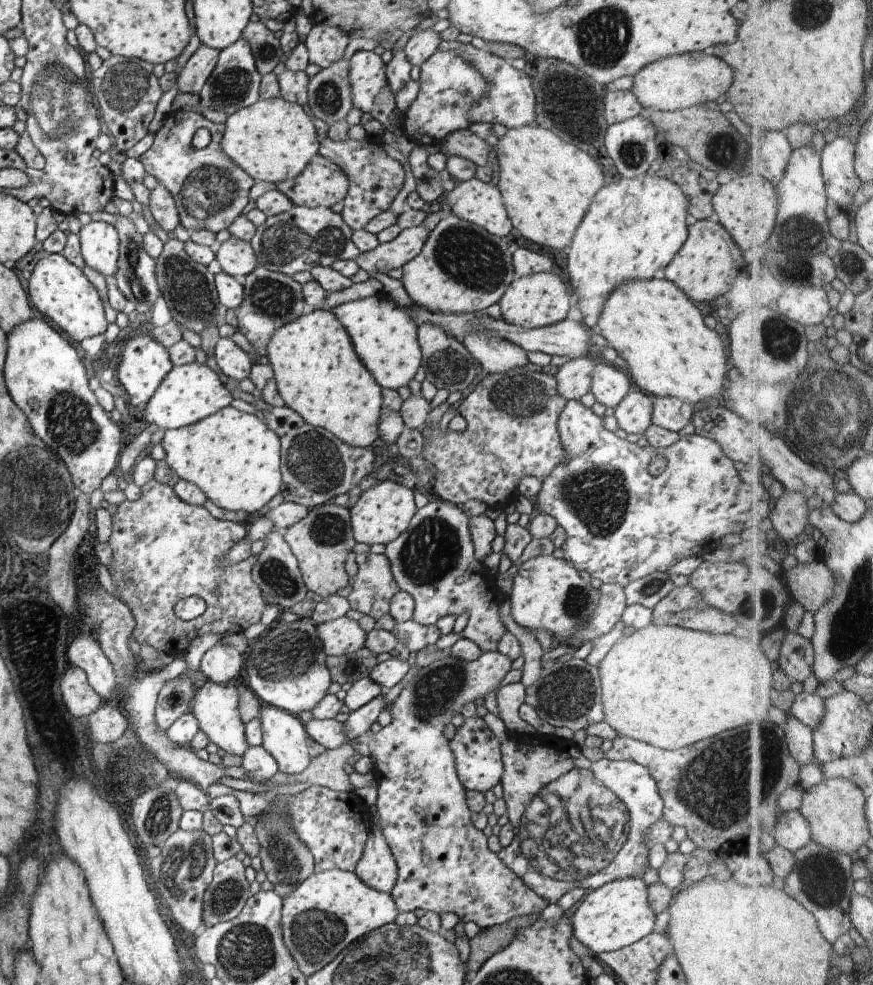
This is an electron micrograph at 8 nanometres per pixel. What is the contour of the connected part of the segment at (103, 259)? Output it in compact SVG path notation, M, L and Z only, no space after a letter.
M106 222L82 225L79 236L85 263L107 280L114 279L119 269L120 240L116 228Z

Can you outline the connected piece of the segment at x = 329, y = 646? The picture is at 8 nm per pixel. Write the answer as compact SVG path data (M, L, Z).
M342 616L320 625L315 625L316 636L320 640L326 656L341 656L357 652L363 648L366 633L359 622Z

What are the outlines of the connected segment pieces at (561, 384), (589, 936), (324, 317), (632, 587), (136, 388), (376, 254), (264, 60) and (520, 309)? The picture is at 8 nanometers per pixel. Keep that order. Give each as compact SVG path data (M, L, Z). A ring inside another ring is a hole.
M575 357L566 362L556 372L556 390L562 398L579 400L583 395L590 392L592 388L592 372L594 372L592 358Z
M635 877L617 879L592 890L569 913L573 936L590 950L592 956L599 956L625 948L653 933L657 918L648 906L648 890L644 880Z
M315 310L308 316L302 315L298 320L278 328L268 344L268 356L264 361L274 370L273 378L285 406L300 414L304 422L327 429L350 447L367 448L379 438L383 389L360 361L351 337L332 311Z
M657 571L639 580L632 580L624 587L625 604L640 604L653 610L674 588L671 576Z
M140 323L136 326L136 331L136 335L128 340L127 347L122 350L117 376L119 385L126 389L126 400L135 407L143 408L154 396L173 365L168 356L168 349L150 336L149 329Z
M420 224L402 230L392 242L379 244L375 250L361 253L355 262L360 269L369 274L390 272L402 268L404 264L418 256L428 238L430 231L424 224Z
M250 20L241 38L244 38L252 48L258 73L263 77L273 72L284 54L276 34L268 30L262 20L258 22Z
M546 272L517 277L508 286L498 305L505 322L534 330L565 320L572 302L573 297L568 294L568 288L561 278Z

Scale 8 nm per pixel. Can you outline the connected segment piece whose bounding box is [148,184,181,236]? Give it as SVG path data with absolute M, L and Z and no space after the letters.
M158 184L150 192L148 204L156 223L170 236L173 230L176 230L178 225L181 224L174 198L170 195L170 192L162 184Z

